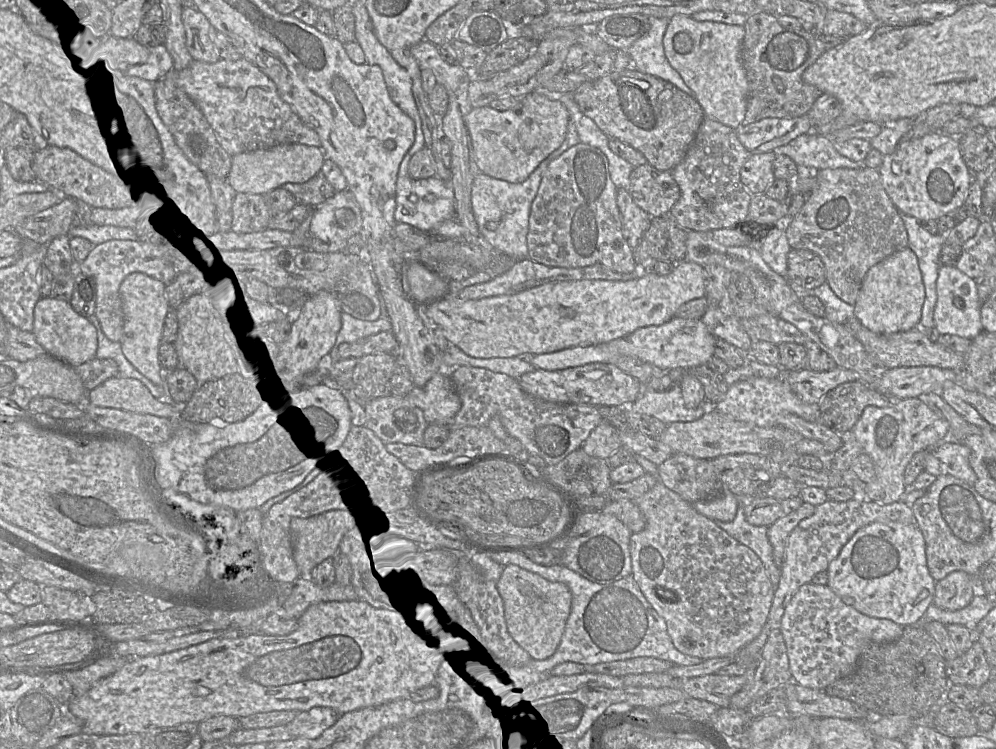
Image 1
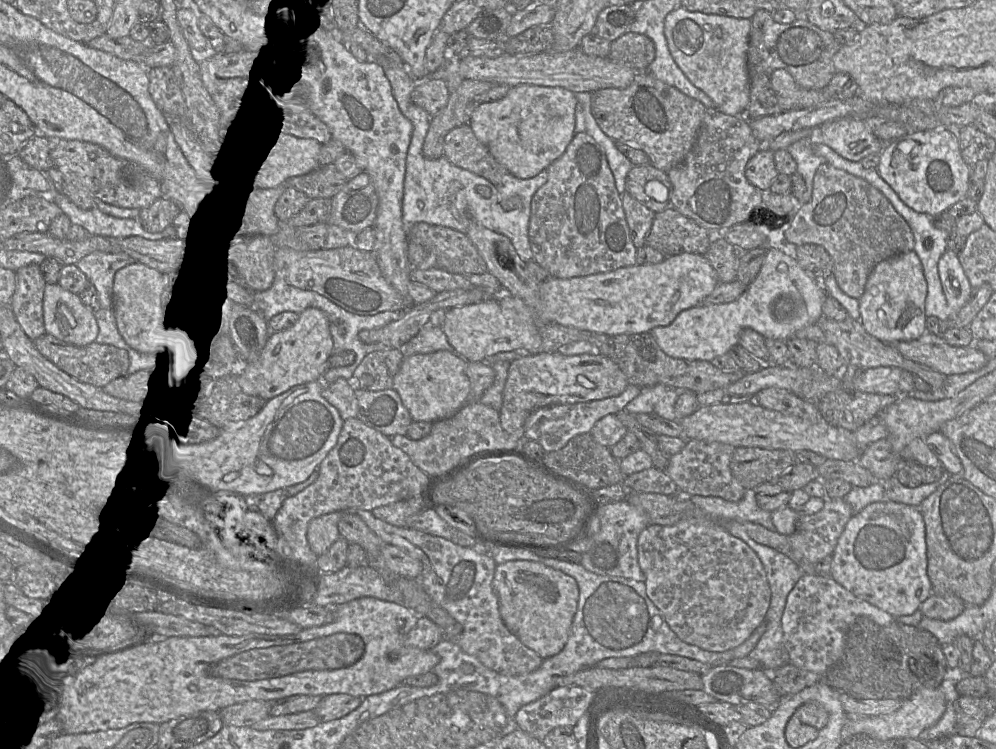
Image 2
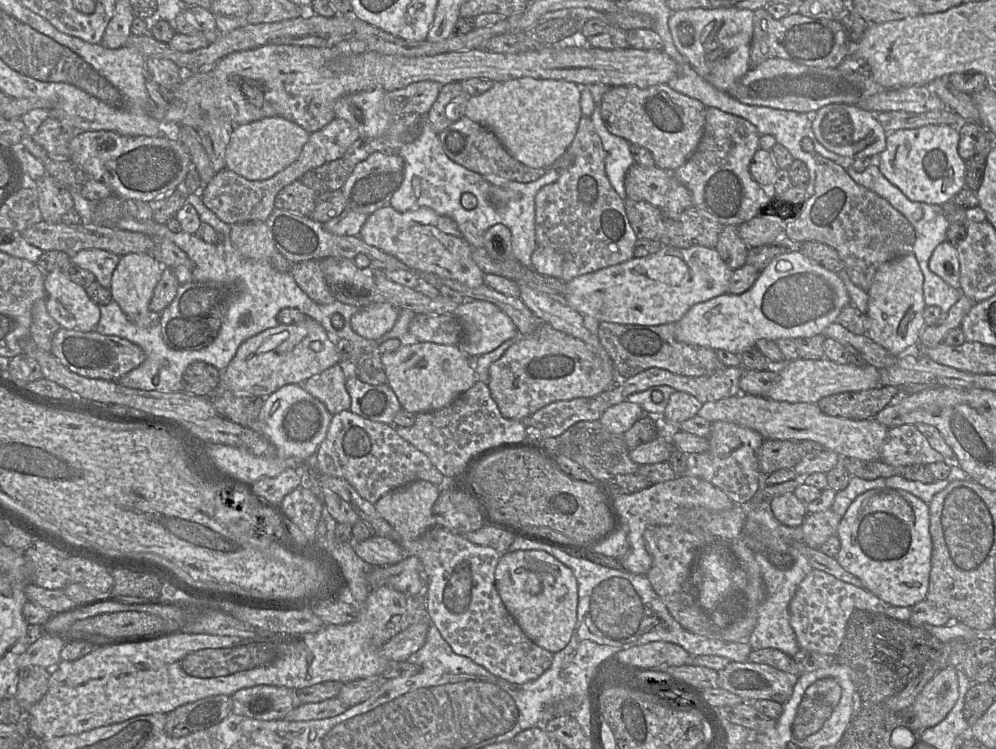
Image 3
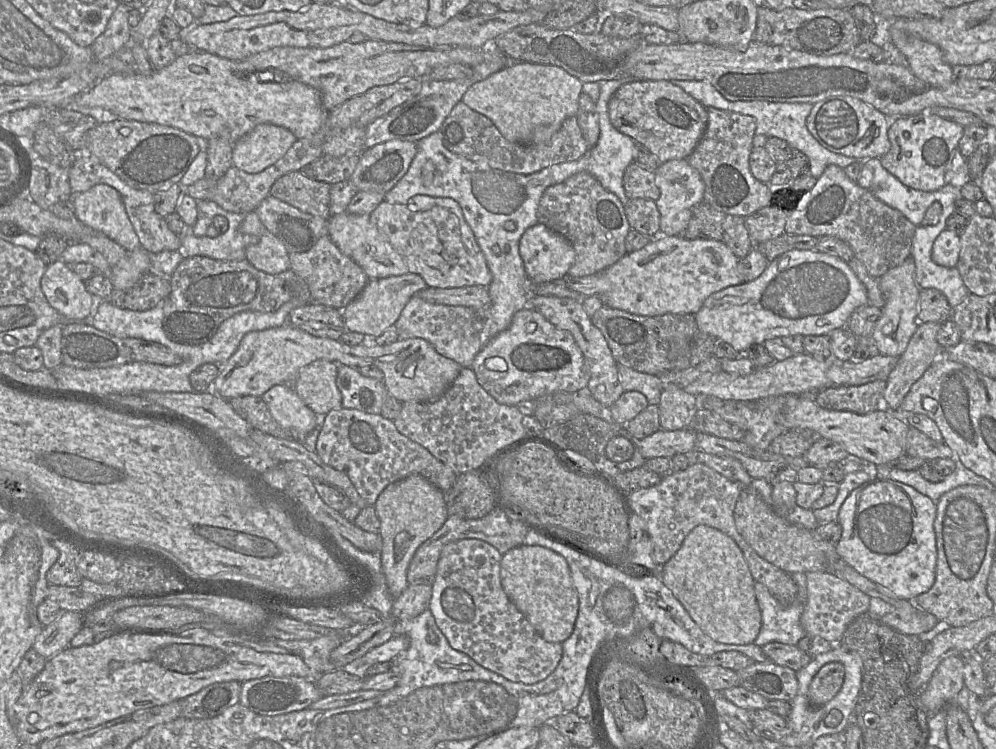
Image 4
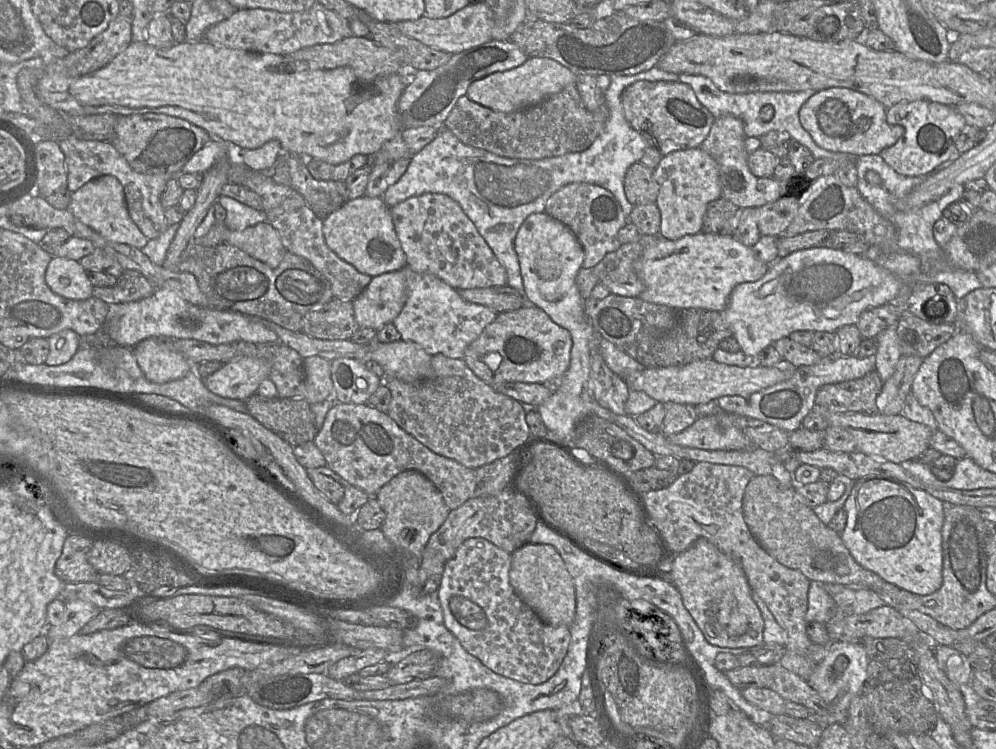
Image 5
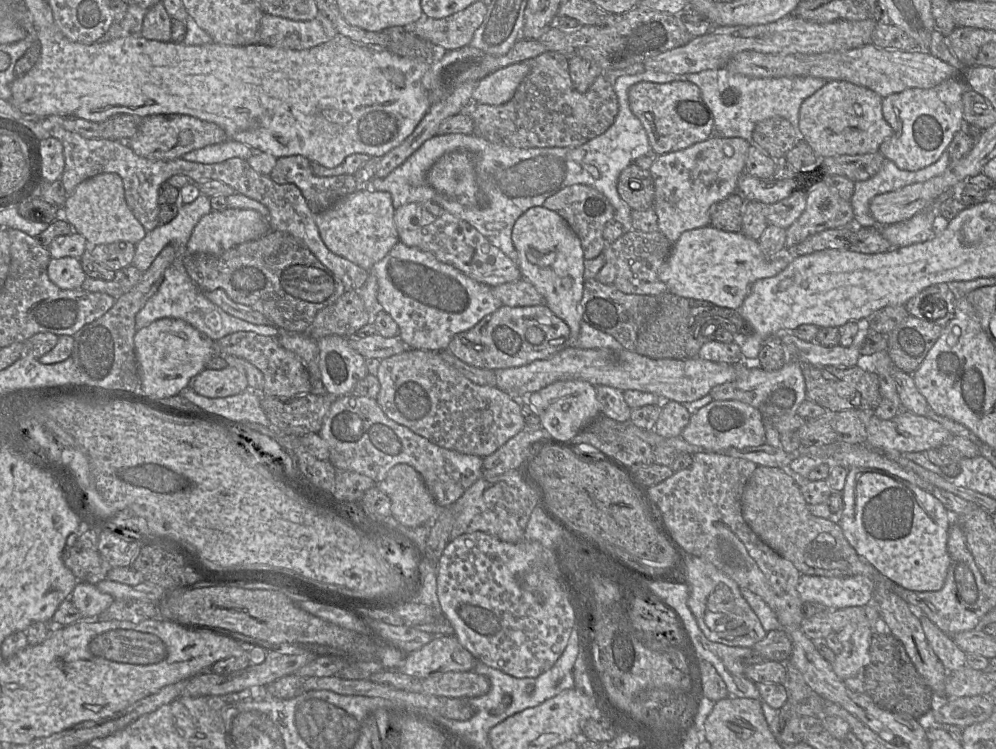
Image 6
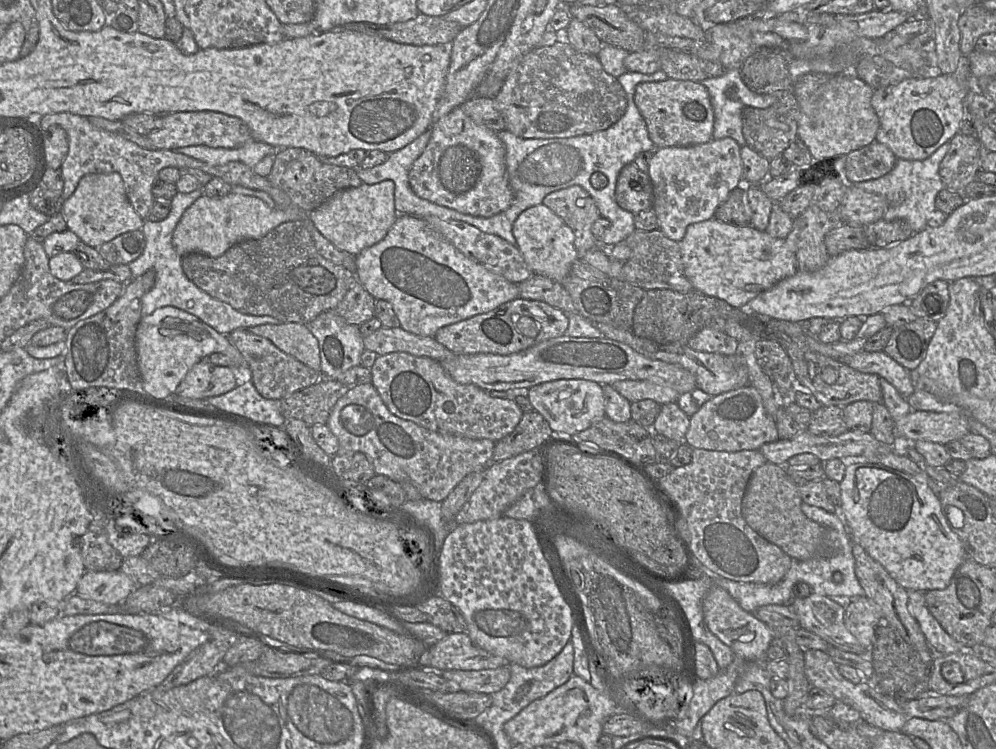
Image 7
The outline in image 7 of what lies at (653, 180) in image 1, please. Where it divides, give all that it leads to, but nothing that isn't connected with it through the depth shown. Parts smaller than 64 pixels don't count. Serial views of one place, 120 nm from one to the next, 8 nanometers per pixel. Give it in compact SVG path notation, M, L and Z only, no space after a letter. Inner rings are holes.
M633 163L625 165L617 178L615 200L623 210L633 215L649 210L653 204L653 188L647 173Z

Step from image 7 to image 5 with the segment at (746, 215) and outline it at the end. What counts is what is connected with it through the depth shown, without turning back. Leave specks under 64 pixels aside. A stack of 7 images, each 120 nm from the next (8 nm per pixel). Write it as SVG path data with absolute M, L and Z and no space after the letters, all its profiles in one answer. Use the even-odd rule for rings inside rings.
M723 198L710 202L703 217L702 232L732 236L740 210L732 202Z

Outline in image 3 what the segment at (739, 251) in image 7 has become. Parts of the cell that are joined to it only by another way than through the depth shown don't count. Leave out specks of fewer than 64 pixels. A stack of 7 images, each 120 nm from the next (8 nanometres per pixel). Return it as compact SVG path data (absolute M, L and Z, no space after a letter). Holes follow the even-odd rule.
M662 246L658 252L646 257L633 257L623 263L575 277L565 283L563 295L574 310L599 322L640 325L676 323L693 305L727 293L732 272L715 248L692 246L678 249Z

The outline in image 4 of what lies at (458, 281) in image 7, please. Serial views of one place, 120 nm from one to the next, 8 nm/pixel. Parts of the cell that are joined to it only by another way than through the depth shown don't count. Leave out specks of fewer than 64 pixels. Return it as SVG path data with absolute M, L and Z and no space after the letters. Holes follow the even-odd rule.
M415 294L404 307L395 327L399 340L422 338L442 356L472 367L473 360L482 349L483 312L465 306L449 306L427 302Z

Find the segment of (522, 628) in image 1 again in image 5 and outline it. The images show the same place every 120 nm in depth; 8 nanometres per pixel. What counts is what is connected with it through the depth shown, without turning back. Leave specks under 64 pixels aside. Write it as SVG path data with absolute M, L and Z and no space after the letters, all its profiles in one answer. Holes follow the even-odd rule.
M526 543L511 553L509 581L516 595L546 624L558 627L573 623L576 594L573 581L557 550L547 544Z

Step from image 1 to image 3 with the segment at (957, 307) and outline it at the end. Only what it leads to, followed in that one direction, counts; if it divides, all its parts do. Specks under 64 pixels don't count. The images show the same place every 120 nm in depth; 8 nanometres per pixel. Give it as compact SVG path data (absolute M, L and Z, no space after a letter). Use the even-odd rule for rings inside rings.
M947 240L934 249L929 259L929 268L953 288L960 288L960 263L957 248Z

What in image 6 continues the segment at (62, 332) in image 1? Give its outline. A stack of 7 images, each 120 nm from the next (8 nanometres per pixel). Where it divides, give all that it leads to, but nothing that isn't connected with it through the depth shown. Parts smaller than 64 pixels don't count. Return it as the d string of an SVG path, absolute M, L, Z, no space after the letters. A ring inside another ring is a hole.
M73 257L51 258L47 273L49 279L64 290L81 289L87 278L79 259Z

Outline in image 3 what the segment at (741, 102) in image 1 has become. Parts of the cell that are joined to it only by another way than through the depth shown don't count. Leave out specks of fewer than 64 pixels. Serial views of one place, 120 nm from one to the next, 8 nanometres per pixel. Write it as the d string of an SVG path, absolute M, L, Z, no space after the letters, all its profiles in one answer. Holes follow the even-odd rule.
M692 8L672 12L668 28L677 51L690 67L720 91L728 90L751 68L754 11L738 8Z

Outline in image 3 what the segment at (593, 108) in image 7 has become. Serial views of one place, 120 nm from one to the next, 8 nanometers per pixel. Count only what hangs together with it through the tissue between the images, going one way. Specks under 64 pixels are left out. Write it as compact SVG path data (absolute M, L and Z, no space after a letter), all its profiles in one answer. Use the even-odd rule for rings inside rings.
M466 114L443 130L439 138L447 156L457 164L481 175L496 175L521 183L532 182L549 170L561 171L572 162L571 155L566 152L548 168L529 168L513 158L491 130L472 121Z

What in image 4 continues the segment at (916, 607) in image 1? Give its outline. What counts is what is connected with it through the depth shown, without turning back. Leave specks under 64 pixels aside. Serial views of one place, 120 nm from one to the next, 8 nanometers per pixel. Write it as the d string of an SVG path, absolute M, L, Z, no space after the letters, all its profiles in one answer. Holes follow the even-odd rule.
M876 477L854 489L842 504L838 516L842 536L836 545L837 554L844 564L889 589L897 597L914 601L935 583L938 557L934 528L936 515L936 502L928 496L906 484Z

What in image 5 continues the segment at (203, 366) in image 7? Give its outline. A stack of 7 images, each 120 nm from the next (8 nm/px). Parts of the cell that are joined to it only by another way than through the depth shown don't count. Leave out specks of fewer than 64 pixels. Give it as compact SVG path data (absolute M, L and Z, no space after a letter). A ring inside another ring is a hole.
M243 356L223 363L217 371L204 379L204 384L211 392L222 397L246 400L257 392L259 384L268 377L269 371L270 365L266 359Z

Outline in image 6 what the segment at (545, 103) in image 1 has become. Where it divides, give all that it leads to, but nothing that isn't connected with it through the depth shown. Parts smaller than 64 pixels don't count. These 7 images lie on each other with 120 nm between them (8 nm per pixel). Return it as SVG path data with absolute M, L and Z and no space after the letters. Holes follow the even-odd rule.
M522 61L489 74L473 90L473 101L493 106L505 104L530 70L531 61Z

